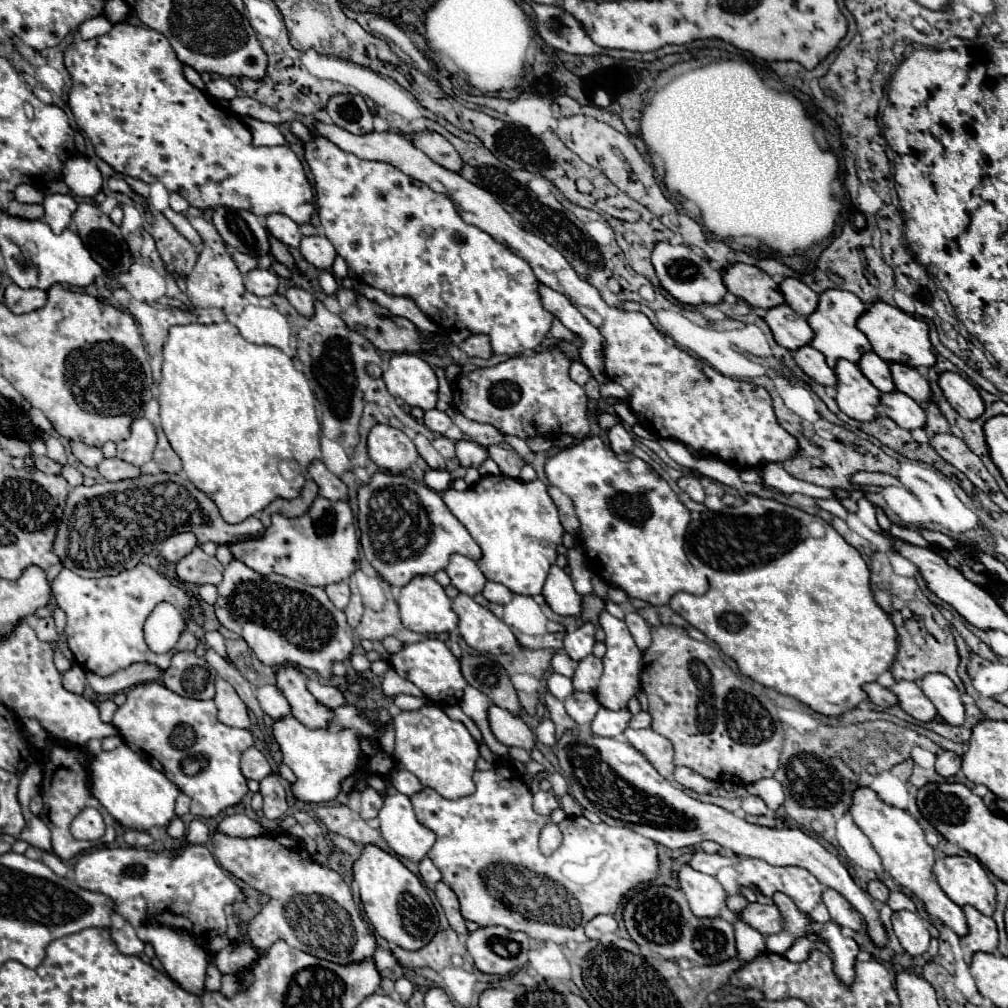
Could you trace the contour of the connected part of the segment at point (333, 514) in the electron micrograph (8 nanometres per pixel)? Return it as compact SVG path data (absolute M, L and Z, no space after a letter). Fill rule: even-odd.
M317 497L301 517L289 519L275 513L263 537L231 543L229 551L261 575L279 573L305 585L325 587L347 581L360 567L358 531L353 522L353 511L347 501L331 503L329 499Z

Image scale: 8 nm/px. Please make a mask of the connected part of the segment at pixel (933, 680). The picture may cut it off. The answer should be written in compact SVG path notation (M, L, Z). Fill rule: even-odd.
M943 673L925 675L919 681L919 687L933 701L939 715L949 725L963 725L965 723L965 707L961 703L959 689L955 687L955 683L947 675L943 675Z

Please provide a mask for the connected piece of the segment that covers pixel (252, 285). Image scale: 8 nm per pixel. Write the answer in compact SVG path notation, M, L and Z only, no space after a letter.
M253 269L245 275L245 287L257 297L267 297L277 293L279 277L273 269Z

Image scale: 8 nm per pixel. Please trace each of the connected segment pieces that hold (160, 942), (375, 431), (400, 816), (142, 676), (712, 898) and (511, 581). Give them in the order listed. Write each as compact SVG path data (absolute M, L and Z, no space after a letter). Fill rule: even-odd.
M143 925L137 929L139 939L145 939L145 943L149 943L157 957L161 959L165 971L169 973L169 977L173 981L177 981L185 991L191 991L193 995L203 995L205 987L205 969L207 969L207 957L211 957L201 945L195 943L195 939L191 939L191 935L183 935L183 931L175 931L171 927L155 927L155 925Z
M375 425L369 431L367 439L369 457L377 463L379 469L403 473L419 459L419 453L413 441L397 427Z
M403 793L387 795L385 805L379 811L381 835L387 839L389 847L411 861L421 861L435 843L435 833L419 823L413 811L411 797Z
M133 663L123 671L117 671L115 675L103 679L99 675L91 675L87 671L87 681L93 687L95 693L99 695L113 695L119 691L125 691L137 683L147 683L147 681L161 681L165 675L163 669L159 669L153 663Z
M689 865L679 871L679 887L685 893L693 915L697 917L721 917L723 909L727 907L727 891L719 885L719 881L711 875L691 869Z
M483 475L465 491L449 487L441 493L451 513L467 527L475 543L481 547L477 567L495 583L505 585L511 593L539 595L547 573L557 559L555 547L563 541L563 525L557 505L547 493L547 485L539 479L521 481L507 475Z

